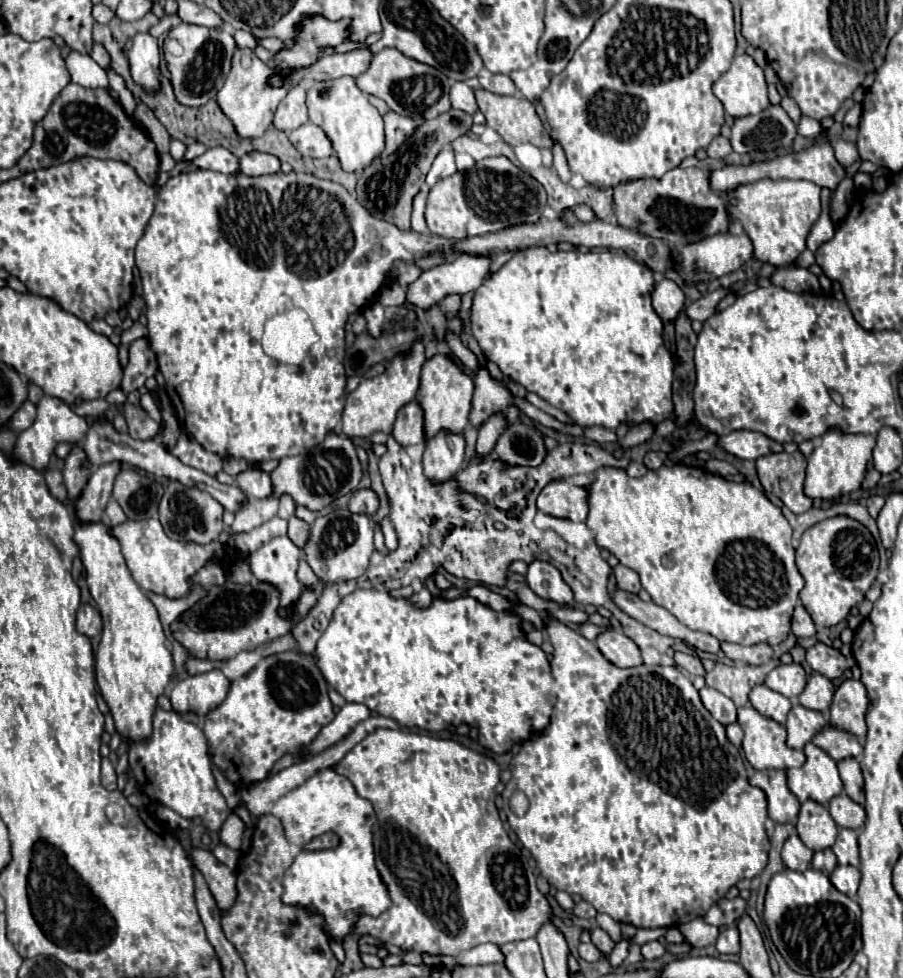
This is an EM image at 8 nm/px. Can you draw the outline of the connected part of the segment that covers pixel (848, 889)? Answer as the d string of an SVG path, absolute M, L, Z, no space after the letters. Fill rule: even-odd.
M837 866L831 872L829 878L831 878L831 882L837 890L841 890L849 898L857 900L857 890L859 890L859 880L861 880L859 868L855 868L855 866Z

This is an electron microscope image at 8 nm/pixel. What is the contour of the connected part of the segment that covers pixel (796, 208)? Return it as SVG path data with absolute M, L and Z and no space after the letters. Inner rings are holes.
M759 180L729 192L727 214L739 220L753 242L753 256L771 266L789 266L807 248L811 226L821 214L821 188L807 180ZM735 200L735 202L733 202Z

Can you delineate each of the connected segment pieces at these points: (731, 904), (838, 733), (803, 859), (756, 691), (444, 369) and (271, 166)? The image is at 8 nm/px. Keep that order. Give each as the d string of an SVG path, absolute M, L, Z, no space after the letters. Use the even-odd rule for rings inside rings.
M721 898L717 904L713 904L713 908L709 908L709 912L703 916L703 920L707 924L713 924L713 926L733 926L741 914L745 912L745 900L743 898L733 898L733 900L727 900L727 898Z
M831 724L815 734L813 744L823 748L833 760L843 760L843 758L849 758L849 756L855 758L863 752L863 746L859 744L859 740L851 732L839 730Z
M793 834L793 836L789 836L789 840L785 842L785 846L783 846L783 850L781 850L781 858L783 858L783 862L785 862L785 866L787 866L789 870L799 870L799 872L803 872L803 870L807 870L807 868L811 866L813 850L809 850L809 848L799 840L799 836Z
M759 684L757 688L753 688L749 692L749 702L753 704L753 708L767 716L767 718L773 718L777 720L779 724L785 724L787 720L787 714L791 710L791 702L789 698L785 698L783 694L779 692L773 692L771 688L767 688L765 684Z
M435 354L423 364L421 372L421 406L425 412L425 434L435 436L439 430L451 430L451 432L463 432L465 424L469 422L469 412L471 412L471 400L473 400L473 390L475 384L469 374L457 362L453 360L451 354Z
M249 152L239 158L239 172L245 176L263 176L279 172L279 160L265 152Z

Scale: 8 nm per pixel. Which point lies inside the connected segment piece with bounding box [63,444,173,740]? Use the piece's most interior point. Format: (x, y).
(132, 667)

